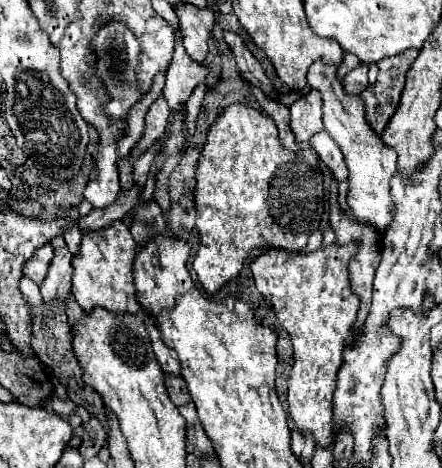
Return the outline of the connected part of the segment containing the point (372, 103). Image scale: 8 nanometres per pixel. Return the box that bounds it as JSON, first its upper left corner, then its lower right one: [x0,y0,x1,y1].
[360,57,412,135]

